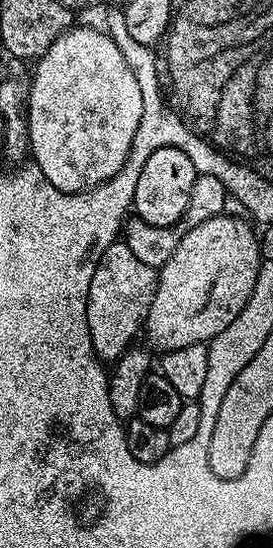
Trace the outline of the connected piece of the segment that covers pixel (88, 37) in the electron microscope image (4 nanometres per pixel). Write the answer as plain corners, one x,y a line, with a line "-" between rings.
72,26
65,34
34,61
31,89
27,99
27,125
29,126
30,159
62,192
86,192
104,184
125,162
137,122
141,122
141,91
137,78
125,62
117,42
106,31

